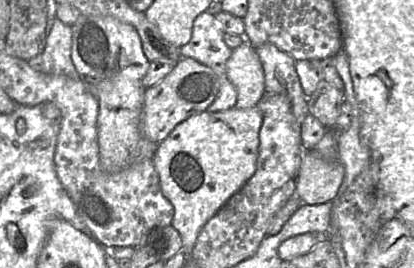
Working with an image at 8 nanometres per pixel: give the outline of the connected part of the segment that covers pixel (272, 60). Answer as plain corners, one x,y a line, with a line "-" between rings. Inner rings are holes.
262,44
256,47
256,52
259,56
260,62
262,64
264,80
265,80
265,92
284,94
288,97
292,113
296,122
299,125
299,133
301,131
301,125
305,117
309,114
308,104
306,95
303,92
298,74
295,69
295,59
290,56
287,52
280,49
274,44

